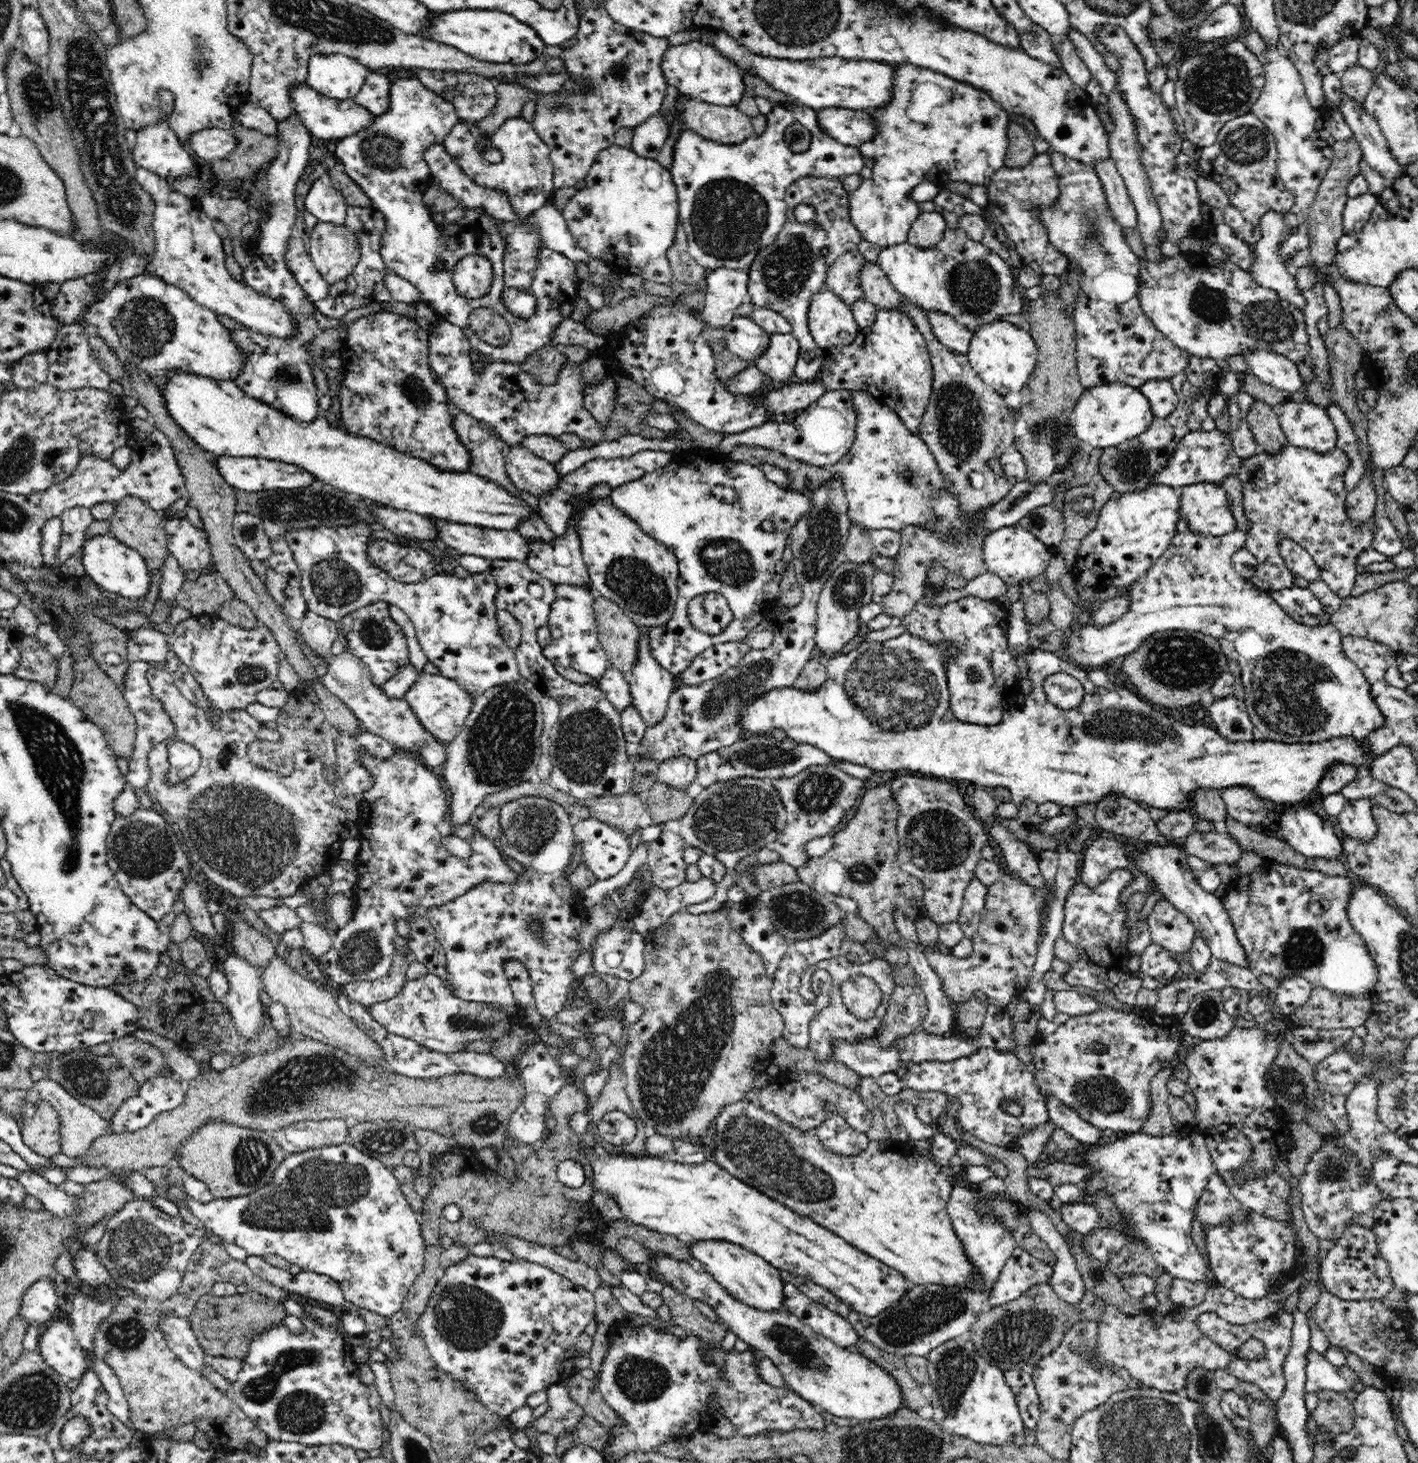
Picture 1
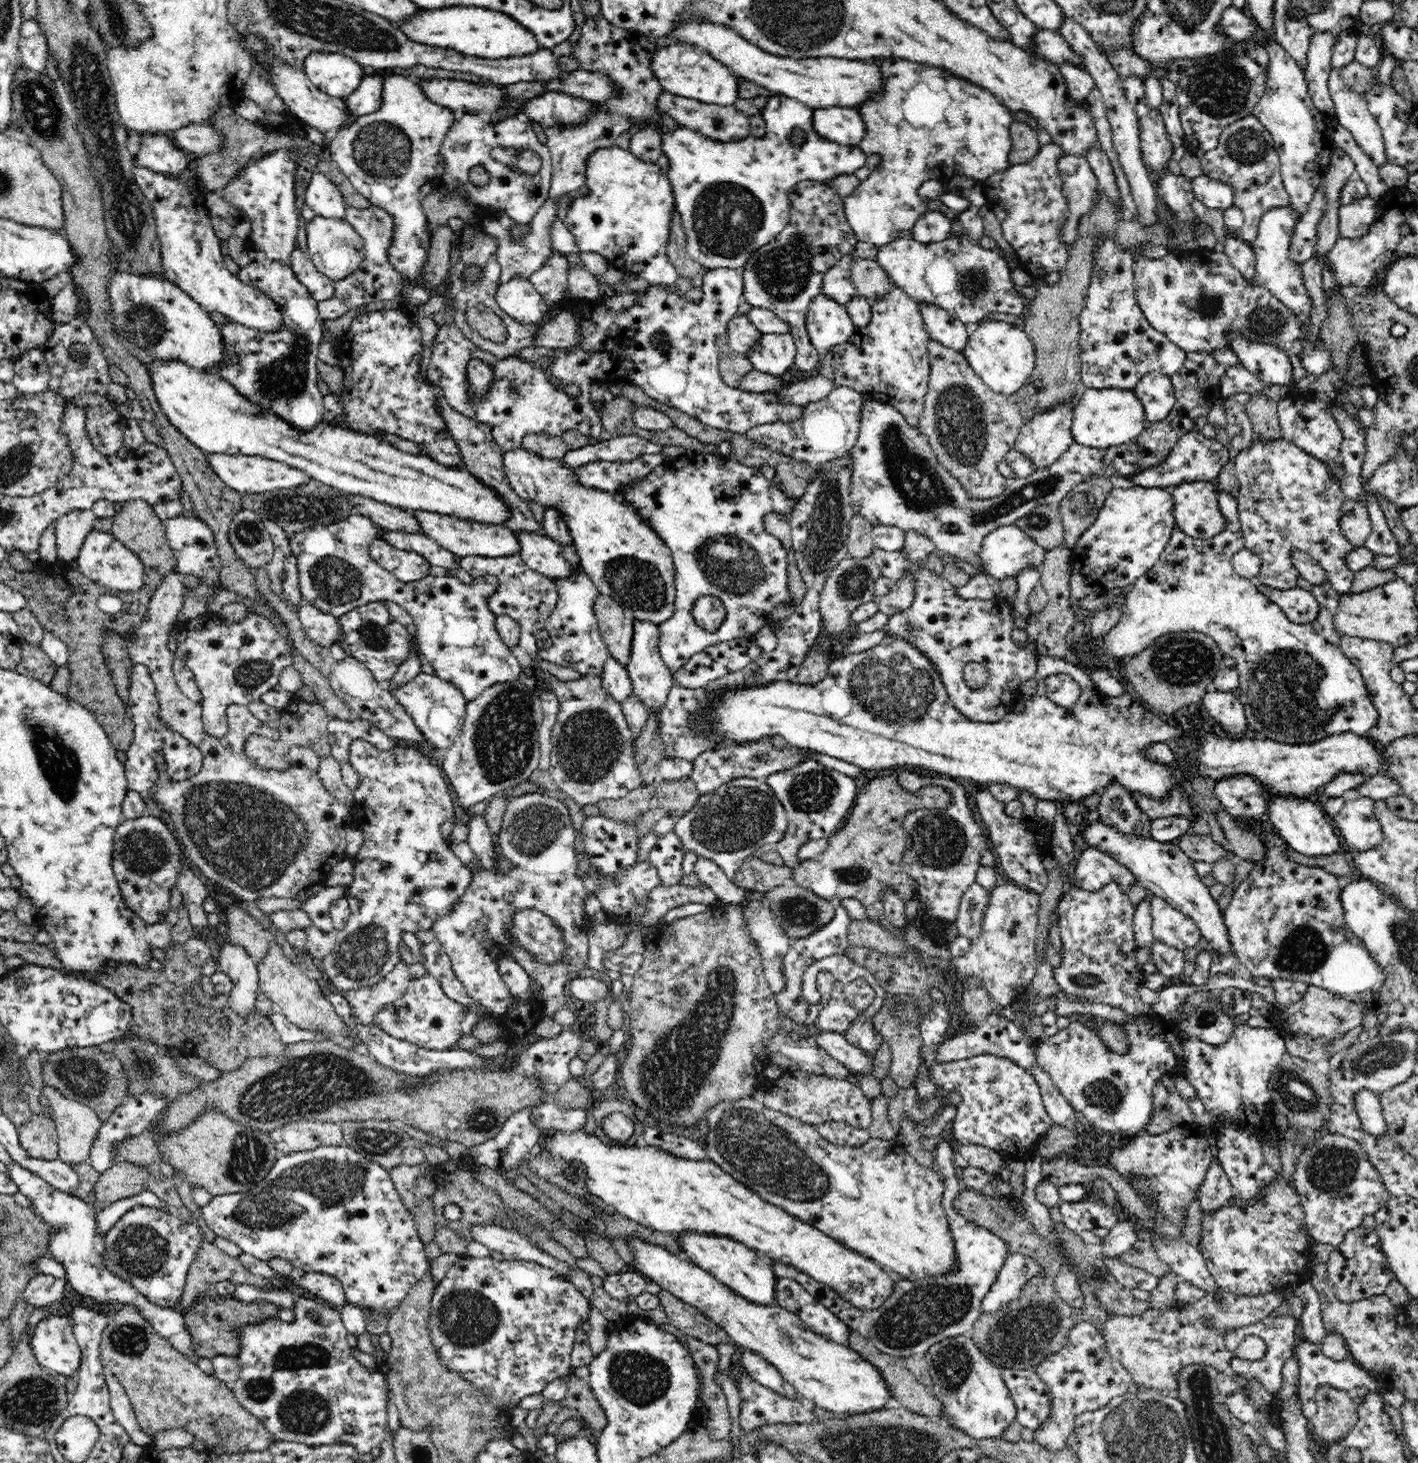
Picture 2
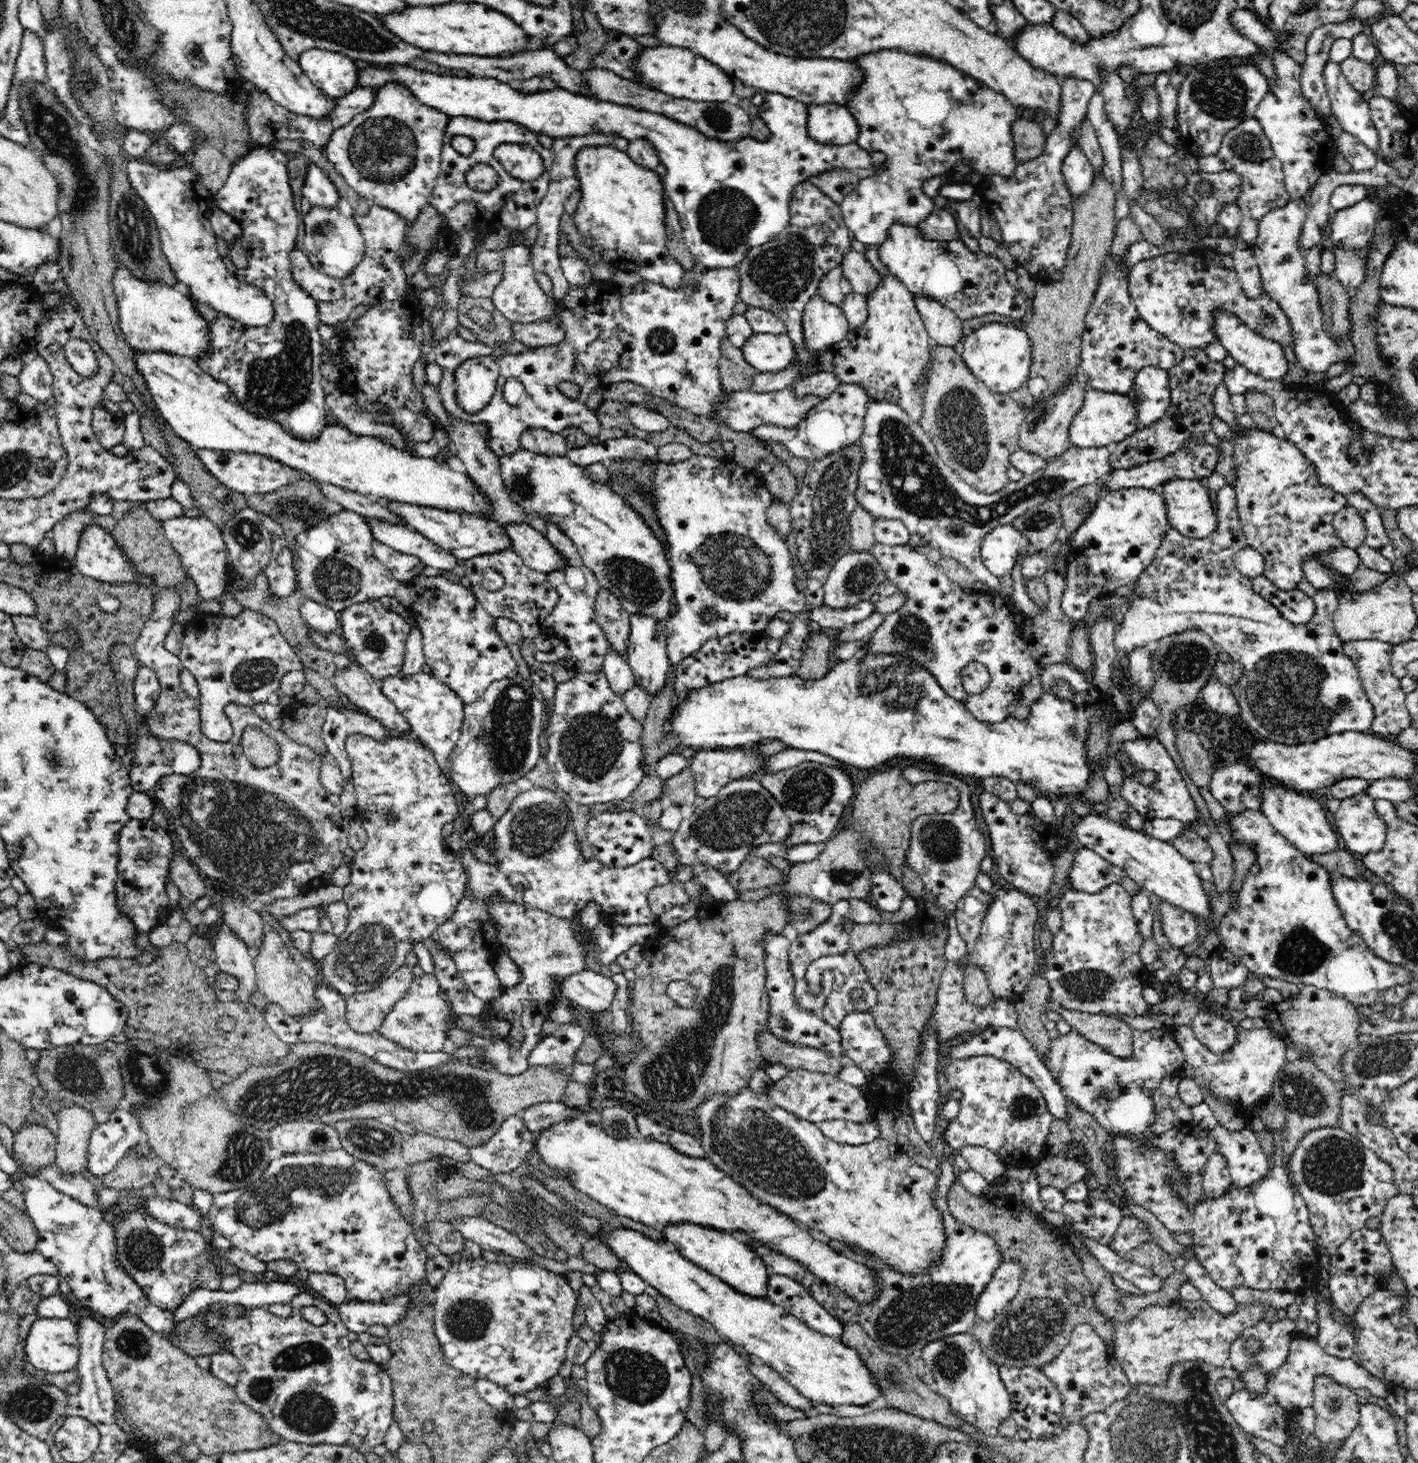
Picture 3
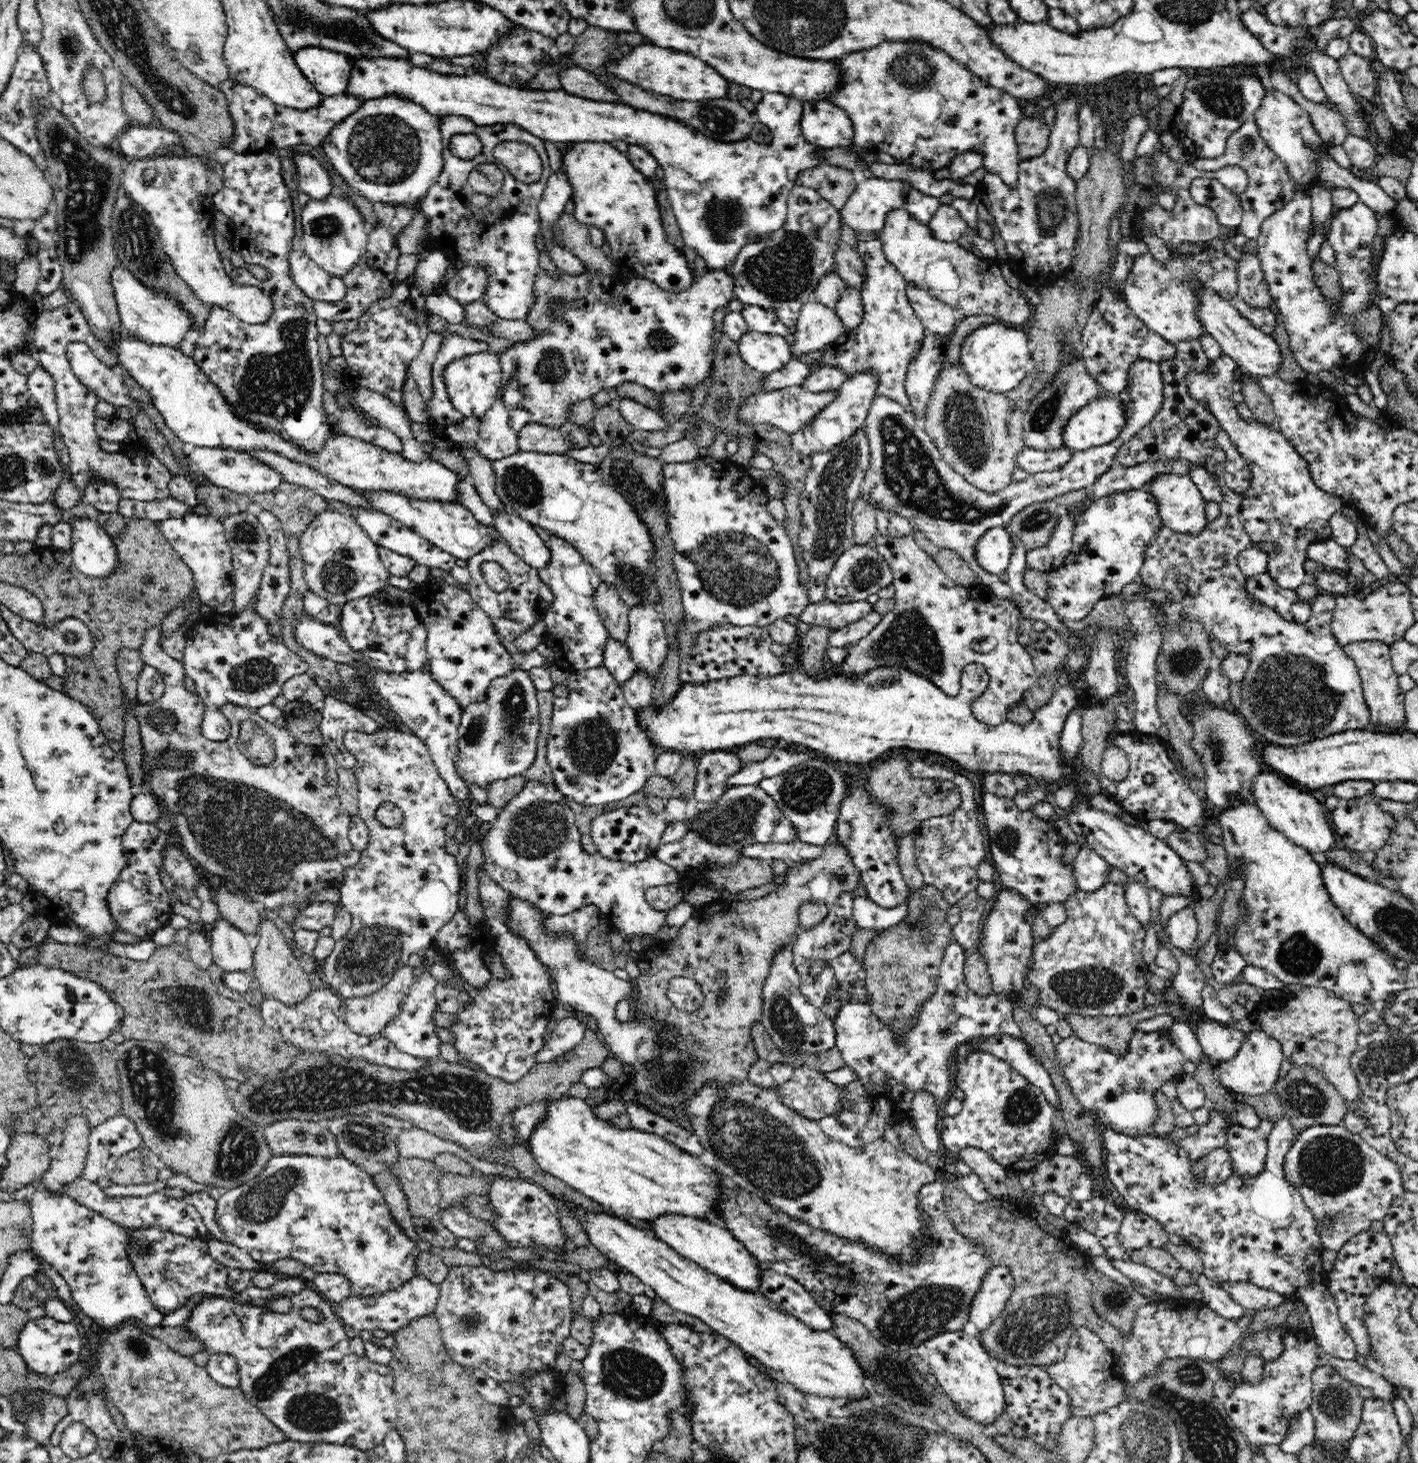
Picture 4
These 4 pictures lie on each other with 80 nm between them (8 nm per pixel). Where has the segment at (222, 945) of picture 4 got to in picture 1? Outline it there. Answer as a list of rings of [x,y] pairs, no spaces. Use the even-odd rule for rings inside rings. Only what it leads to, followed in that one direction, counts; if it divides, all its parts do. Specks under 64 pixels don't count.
[[[236,953],[228,954],[224,961],[223,972],[229,982],[228,992],[224,996],[226,1010],[232,1015],[236,1031],[252,1040],[256,1040],[260,1026],[264,1024],[260,971],[260,968]]]

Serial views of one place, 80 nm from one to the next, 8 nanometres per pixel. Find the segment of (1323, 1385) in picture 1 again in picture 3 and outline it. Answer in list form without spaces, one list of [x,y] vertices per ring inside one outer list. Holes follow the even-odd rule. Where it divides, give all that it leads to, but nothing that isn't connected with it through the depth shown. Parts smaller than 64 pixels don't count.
[[[1296,1335],[1290,1341],[1286,1364],[1267,1380],[1263,1395],[1256,1395],[1246,1388],[1233,1392],[1226,1398],[1227,1409],[1232,1413],[1238,1426],[1249,1436],[1262,1438],[1278,1447],[1288,1446],[1290,1422],[1299,1409],[1313,1405],[1314,1379],[1318,1375],[1328,1375],[1338,1383],[1350,1388],[1368,1388],[1371,1394],[1386,1398],[1391,1390],[1382,1379],[1368,1372],[1357,1360],[1337,1359],[1326,1352],[1314,1338]]]

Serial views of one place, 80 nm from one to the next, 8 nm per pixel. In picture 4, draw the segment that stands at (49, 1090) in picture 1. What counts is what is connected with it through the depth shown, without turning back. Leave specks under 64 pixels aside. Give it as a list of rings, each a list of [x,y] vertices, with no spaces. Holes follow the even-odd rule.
[[[75,1115],[66,1124],[60,1155],[52,1159],[50,1168],[40,1178],[48,1192],[66,1193],[66,1186],[83,1176],[83,1169],[89,1154],[89,1134],[91,1129],[88,1118]]]

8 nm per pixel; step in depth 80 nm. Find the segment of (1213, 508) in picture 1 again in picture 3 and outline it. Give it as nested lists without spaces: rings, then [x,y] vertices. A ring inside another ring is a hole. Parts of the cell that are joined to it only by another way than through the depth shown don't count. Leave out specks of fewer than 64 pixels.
[[[1174,479],[1161,484],[1159,490],[1166,497],[1171,528],[1193,539],[1206,538],[1215,531],[1217,516],[1206,483],[1198,479]]]

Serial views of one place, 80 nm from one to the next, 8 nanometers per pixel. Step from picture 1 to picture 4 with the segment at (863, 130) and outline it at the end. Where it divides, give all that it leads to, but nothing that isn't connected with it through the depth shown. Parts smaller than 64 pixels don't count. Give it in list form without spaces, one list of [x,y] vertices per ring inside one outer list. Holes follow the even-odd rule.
[[[828,100],[803,103],[800,129],[810,144],[822,149],[850,147],[855,136],[854,128],[846,111]]]

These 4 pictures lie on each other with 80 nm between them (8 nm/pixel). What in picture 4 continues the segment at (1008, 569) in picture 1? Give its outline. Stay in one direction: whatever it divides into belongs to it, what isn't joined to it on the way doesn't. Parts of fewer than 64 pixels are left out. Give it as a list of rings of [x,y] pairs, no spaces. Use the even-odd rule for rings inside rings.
[[[1004,525],[988,529],[975,548],[975,559],[990,574],[998,575],[1008,568],[1012,556],[1012,533]]]

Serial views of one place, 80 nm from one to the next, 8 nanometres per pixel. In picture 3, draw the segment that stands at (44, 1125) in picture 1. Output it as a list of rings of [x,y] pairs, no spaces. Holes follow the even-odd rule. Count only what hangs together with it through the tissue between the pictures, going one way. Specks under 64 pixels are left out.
[[[44,1125],[19,1129],[12,1144],[13,1160],[23,1172],[39,1175],[38,1170],[55,1163],[57,1137]]]

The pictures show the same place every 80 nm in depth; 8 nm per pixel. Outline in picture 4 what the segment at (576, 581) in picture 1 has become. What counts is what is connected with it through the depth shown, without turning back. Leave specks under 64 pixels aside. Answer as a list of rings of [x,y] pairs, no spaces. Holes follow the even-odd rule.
[[[508,510],[492,513],[495,529],[526,564],[537,569],[549,564],[551,559],[550,549],[544,545],[529,522]]]

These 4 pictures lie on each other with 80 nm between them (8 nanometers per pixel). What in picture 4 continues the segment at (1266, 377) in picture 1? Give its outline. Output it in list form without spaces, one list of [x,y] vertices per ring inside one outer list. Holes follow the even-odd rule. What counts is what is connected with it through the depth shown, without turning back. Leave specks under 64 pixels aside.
[[[1203,287],[1199,294],[1198,308],[1199,320],[1202,321],[1204,329],[1219,342],[1223,354],[1233,358],[1238,367],[1255,377],[1277,374],[1282,356],[1272,335],[1267,335],[1254,327],[1238,309],[1228,303],[1228,300],[1216,294],[1216,291],[1206,290],[1206,287]]]

